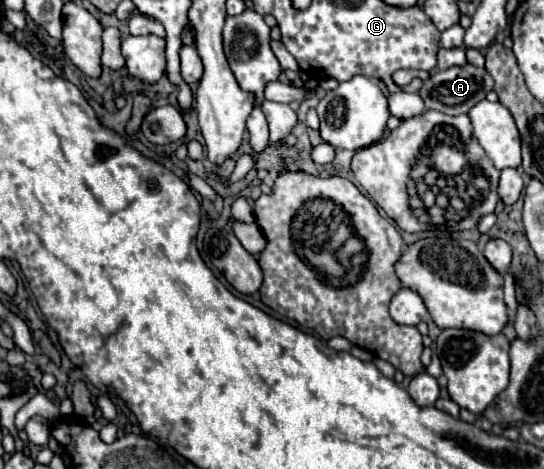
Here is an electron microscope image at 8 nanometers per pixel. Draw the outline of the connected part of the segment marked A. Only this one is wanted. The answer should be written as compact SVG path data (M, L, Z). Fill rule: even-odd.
M461 65L461 67L449 67L445 71L439 71L431 75L427 81L423 81L423 87L419 91L421 99L425 101L427 109L435 109L447 115L461 115L467 113L473 105L485 99L489 91L493 91L493 79L485 71L485 67L473 67L473 65Z

